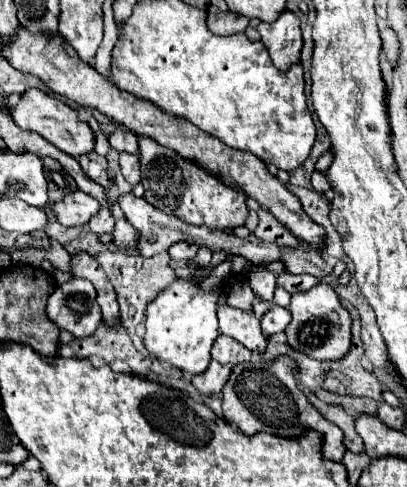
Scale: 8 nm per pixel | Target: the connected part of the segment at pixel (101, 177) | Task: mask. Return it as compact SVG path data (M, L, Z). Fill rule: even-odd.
M89 152L85 156L79 158L79 164L83 168L83 172L97 184L101 184L103 188L109 188L113 186L111 178L109 178L109 172L107 172L107 160L103 156L99 156L97 152Z

